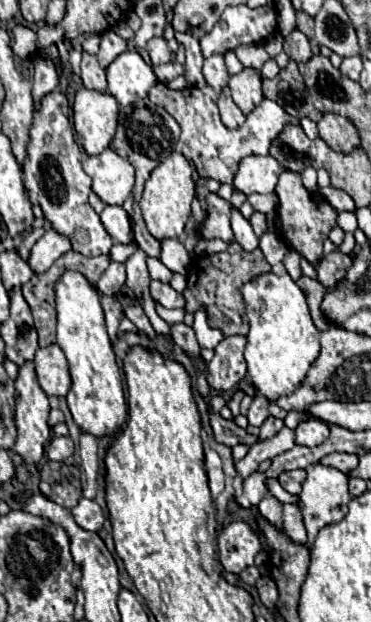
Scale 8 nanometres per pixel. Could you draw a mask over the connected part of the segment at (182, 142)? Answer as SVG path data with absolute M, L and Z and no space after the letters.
M156 81L152 85L152 89L148 91L148 99L160 107L164 107L180 125L182 133L180 139L176 143L176 151L182 153L186 159L192 159L198 167L200 177L210 177L218 183L230 183L234 173L236 173L236 165L240 163L240 159L248 157L248 155L268 155L268 149L272 145L272 141L282 133L282 129L286 125L298 125L300 121L292 115L288 115L278 103L264 99L244 121L244 125L240 129L226 129L224 123L220 121L218 115L218 93L212 87L204 87L204 89L192 89L186 87L182 91L172 91L168 89L164 83Z

